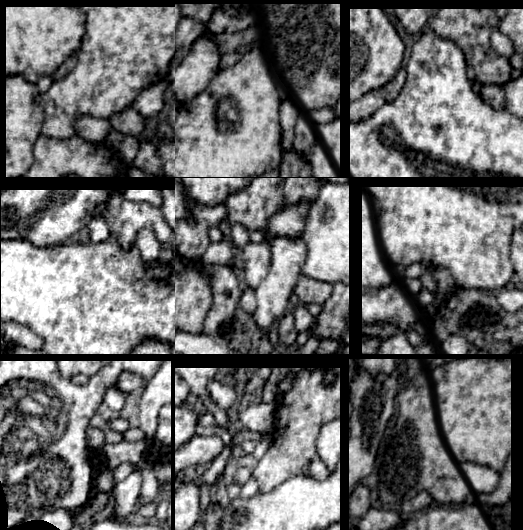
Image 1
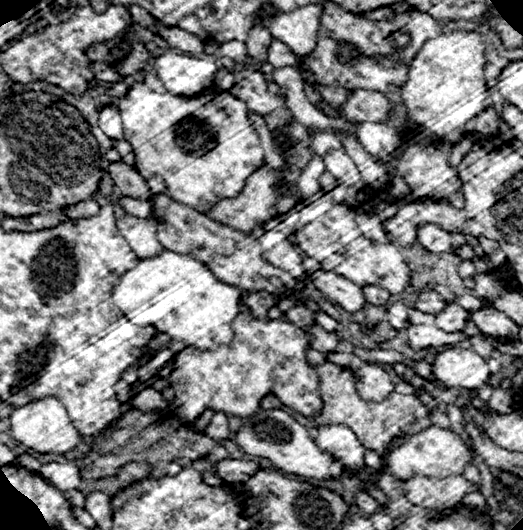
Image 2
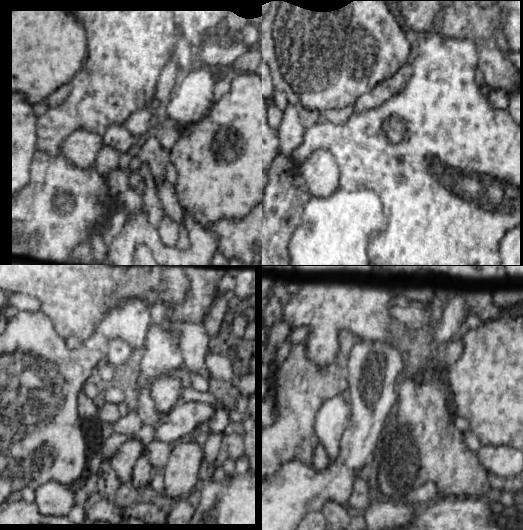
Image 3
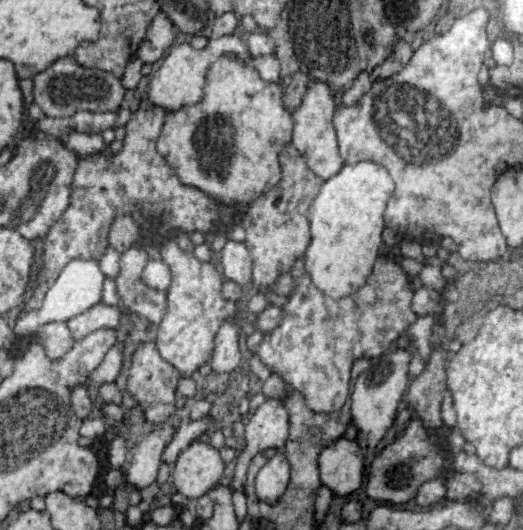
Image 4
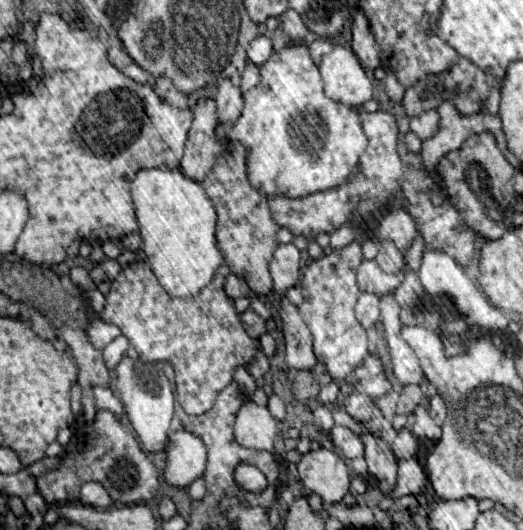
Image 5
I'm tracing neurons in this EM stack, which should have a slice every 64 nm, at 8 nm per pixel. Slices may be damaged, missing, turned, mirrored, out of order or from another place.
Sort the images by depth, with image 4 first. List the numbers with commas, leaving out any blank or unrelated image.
4, 5, 2, 3, 1

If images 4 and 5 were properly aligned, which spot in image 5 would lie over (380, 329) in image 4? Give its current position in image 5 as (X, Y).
(142, 329)

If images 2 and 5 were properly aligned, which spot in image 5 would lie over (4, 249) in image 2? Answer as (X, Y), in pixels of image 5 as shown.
(92, 70)

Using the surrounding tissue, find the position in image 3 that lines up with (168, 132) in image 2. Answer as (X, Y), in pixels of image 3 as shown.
(243, 126)

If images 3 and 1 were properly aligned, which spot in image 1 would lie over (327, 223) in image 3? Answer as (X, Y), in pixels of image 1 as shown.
(344, 203)

